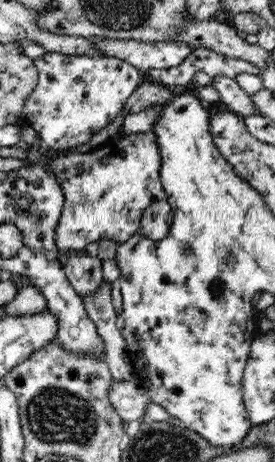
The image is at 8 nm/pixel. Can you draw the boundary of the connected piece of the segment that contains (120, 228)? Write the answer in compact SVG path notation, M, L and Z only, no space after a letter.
M153 131L126 134L92 151L56 156L45 163L64 192L64 207L55 231L62 264L68 251L85 251L88 243L102 239L118 244L128 241L134 233L140 233L142 211L155 201L167 199L160 179L160 150Z

